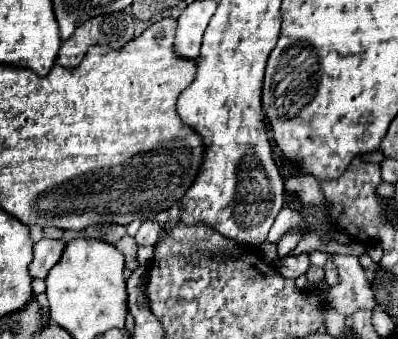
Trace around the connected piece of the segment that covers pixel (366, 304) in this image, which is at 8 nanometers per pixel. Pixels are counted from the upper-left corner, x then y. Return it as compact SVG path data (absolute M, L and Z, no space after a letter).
M330 253L332 263L338 269L340 283L328 291L328 303L342 315L352 315L356 309L372 311L376 307L374 293L364 275L362 265L356 255L340 255Z

